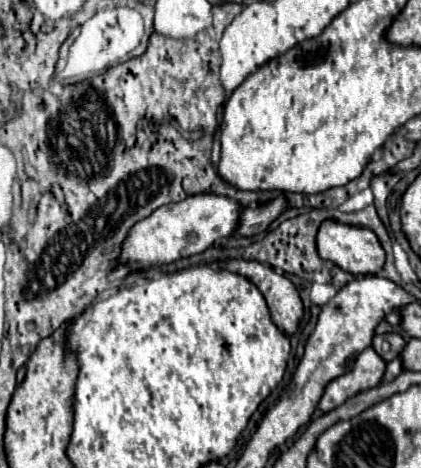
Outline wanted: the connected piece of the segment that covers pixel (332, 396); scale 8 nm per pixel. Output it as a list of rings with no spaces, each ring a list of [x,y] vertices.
[[[368,347],[366,351],[362,351],[362,355],[354,359],[354,365],[344,375],[328,383],[318,403],[320,411],[328,413],[334,407],[342,405],[346,399],[358,395],[360,391],[378,387],[382,383],[384,371],[386,371],[386,361],[372,347]]]

